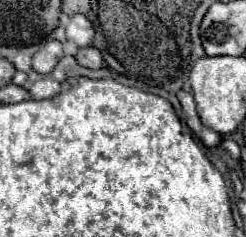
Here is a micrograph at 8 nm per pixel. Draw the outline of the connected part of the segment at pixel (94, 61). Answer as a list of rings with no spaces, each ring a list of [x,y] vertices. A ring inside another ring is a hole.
[[[83,47],[83,49],[79,49],[77,55],[75,55],[75,59],[77,59],[79,65],[89,67],[89,69],[99,69],[99,67],[105,65],[101,53],[95,47]]]

